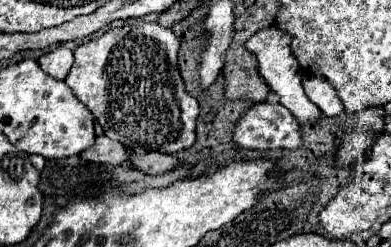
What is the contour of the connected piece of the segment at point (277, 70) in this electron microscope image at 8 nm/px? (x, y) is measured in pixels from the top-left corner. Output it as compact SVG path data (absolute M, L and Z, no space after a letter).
M271 26L271 28L265 28L265 30L255 32L255 34L247 40L245 48L251 50L251 52L257 56L261 76L267 80L267 84L271 86L271 90L279 96L279 102L281 102L285 108L289 108L289 112L299 120L299 124L303 124L303 126L305 126L305 124L315 124L315 122L319 122L319 120L323 118L323 112L307 98L305 90L303 90L303 86L301 86L299 64L297 64L297 60L293 58L293 52L291 52L289 44L291 44L289 34L285 34L285 32L281 32L281 30L277 30L277 28Z

